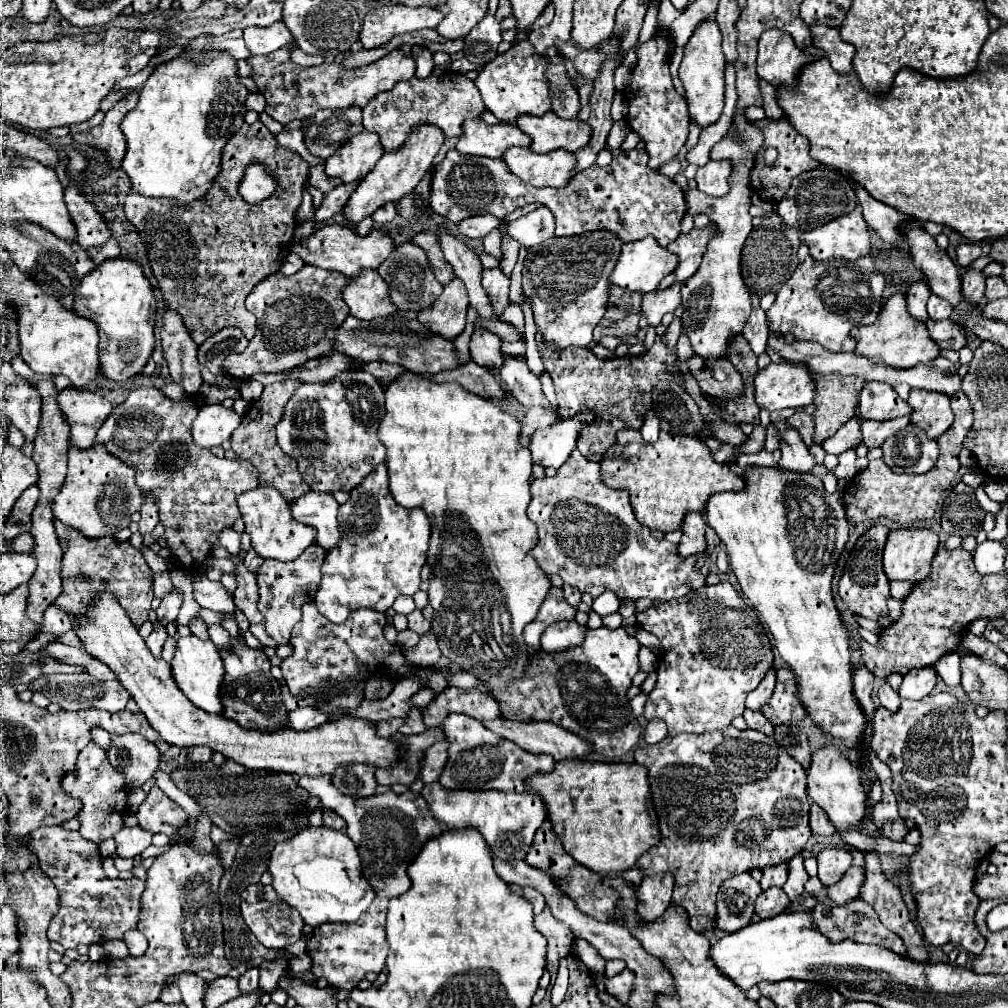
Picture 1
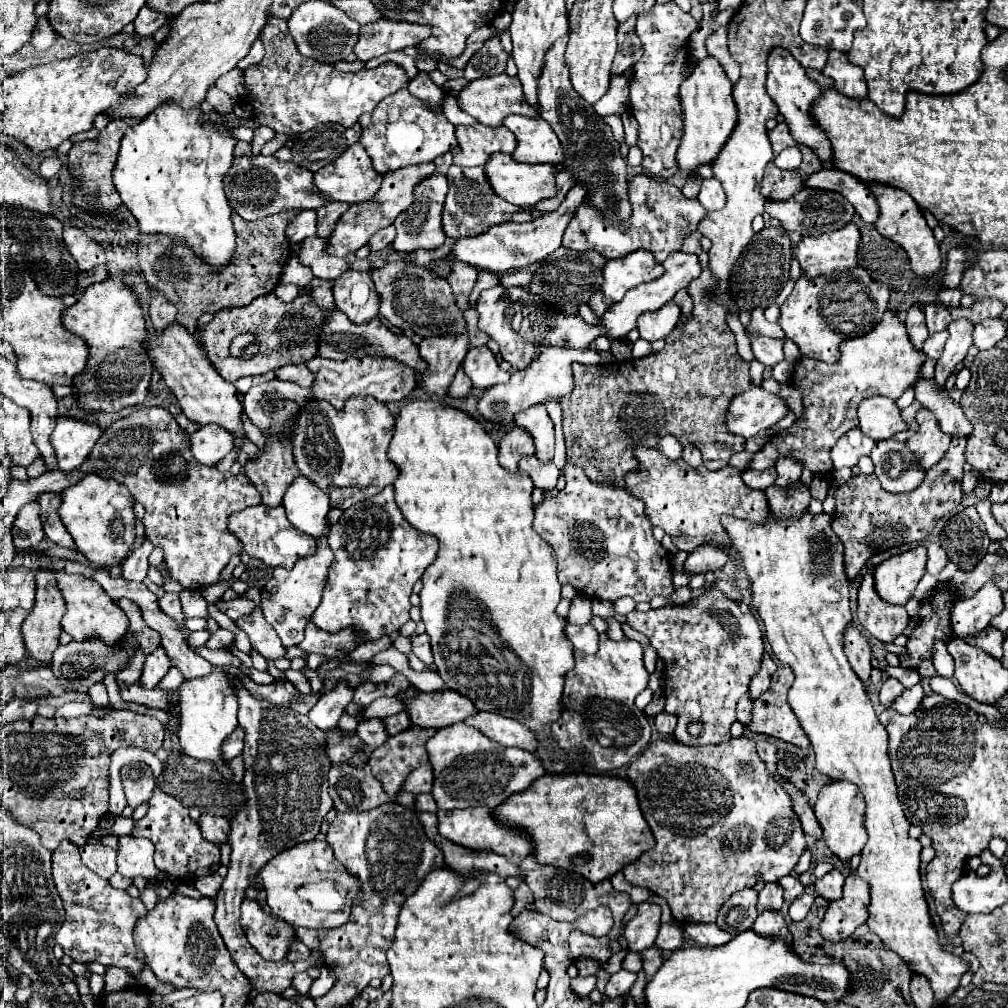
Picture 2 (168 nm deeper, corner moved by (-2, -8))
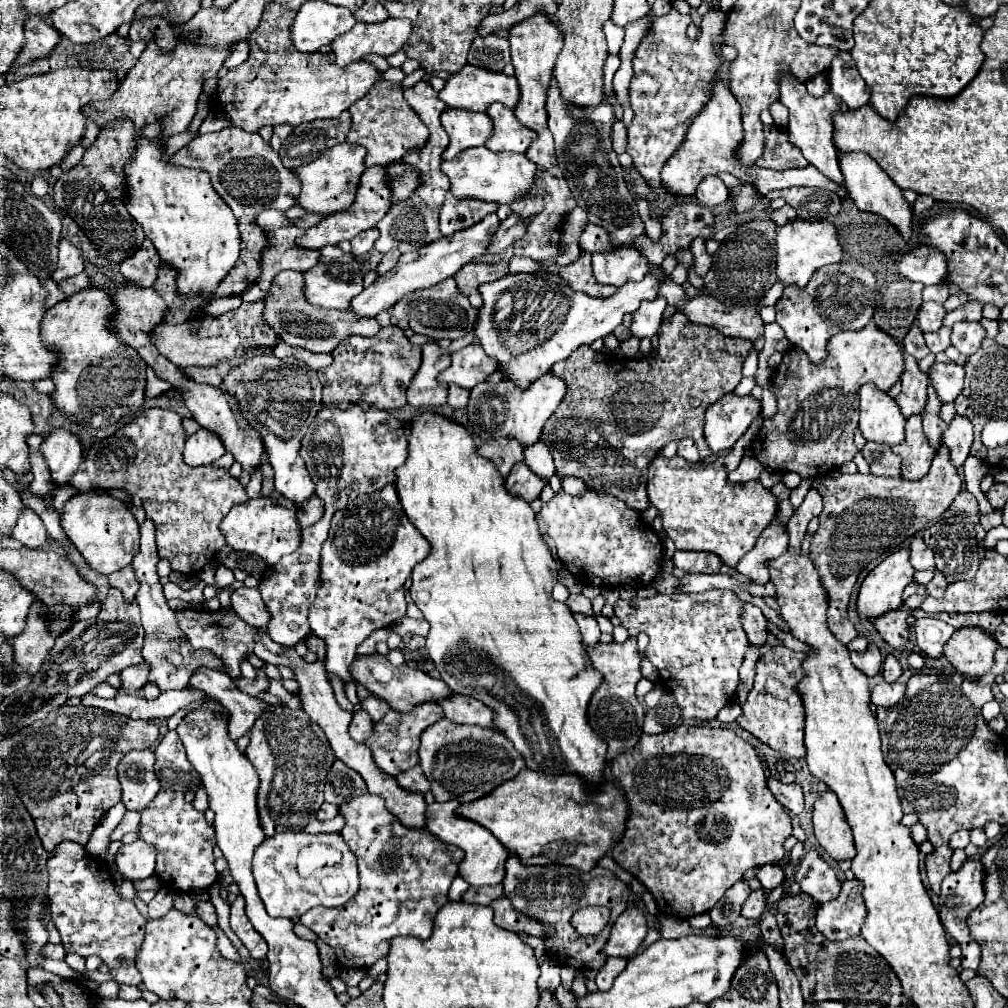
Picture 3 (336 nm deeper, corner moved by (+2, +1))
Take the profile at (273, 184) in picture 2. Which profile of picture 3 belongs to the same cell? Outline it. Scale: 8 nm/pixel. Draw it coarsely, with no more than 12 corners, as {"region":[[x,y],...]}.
{"region":[[257,133],[197,135],[169,163],[207,171],[237,219],[301,185]]}

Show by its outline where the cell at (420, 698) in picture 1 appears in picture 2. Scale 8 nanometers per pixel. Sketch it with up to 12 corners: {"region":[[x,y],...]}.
{"region":[[385,696],[365,708],[365,718],[387,718],[407,710],[403,700]]}

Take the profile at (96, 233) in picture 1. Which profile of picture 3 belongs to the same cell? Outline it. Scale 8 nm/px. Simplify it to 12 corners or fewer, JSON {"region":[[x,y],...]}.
{"region":[[61,239],[55,283],[85,269],[79,249]]}

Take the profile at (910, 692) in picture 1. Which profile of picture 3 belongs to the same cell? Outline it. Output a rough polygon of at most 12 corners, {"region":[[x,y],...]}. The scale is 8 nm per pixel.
{"region":[[879,683],[871,689],[875,707],[893,707],[905,693],[905,683]]}

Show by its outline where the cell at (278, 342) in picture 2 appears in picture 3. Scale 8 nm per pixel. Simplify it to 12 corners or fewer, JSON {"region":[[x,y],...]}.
{"region":[[263,299],[199,331],[157,325],[151,343],[177,367],[217,365],[277,335],[261,321]]}

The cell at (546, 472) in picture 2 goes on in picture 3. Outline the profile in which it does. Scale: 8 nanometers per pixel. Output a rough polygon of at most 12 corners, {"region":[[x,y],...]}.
{"region":[[523,461],[511,469],[505,489],[527,503],[545,483],[537,481]]}

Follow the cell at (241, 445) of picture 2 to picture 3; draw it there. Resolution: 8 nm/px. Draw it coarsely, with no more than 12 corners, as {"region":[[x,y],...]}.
{"region":[[257,469],[246,487],[249,499],[260,496],[262,473]]}

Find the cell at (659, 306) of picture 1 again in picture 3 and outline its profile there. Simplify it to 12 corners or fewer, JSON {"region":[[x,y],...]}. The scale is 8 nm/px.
{"region":[[641,301],[629,327],[637,339],[659,331],[667,301]]}

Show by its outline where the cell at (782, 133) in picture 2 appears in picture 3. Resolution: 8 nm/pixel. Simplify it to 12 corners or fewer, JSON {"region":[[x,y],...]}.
{"region":[[765,129],[769,169],[797,169],[809,163],[789,145],[787,133]]}

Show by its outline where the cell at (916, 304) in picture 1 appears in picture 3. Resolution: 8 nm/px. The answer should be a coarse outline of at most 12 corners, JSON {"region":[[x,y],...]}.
{"region":[[917,323],[909,329],[903,347],[917,361],[929,355]]}

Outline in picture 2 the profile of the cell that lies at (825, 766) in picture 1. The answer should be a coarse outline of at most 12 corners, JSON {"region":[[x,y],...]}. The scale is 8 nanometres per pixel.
{"region":[[853,782],[819,790],[815,816],[841,860],[867,842],[865,798]]}

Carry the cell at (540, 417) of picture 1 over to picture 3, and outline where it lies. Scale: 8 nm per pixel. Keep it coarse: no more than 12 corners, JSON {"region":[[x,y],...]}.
{"region":[[489,441],[477,453],[503,477],[523,461],[517,441]]}

